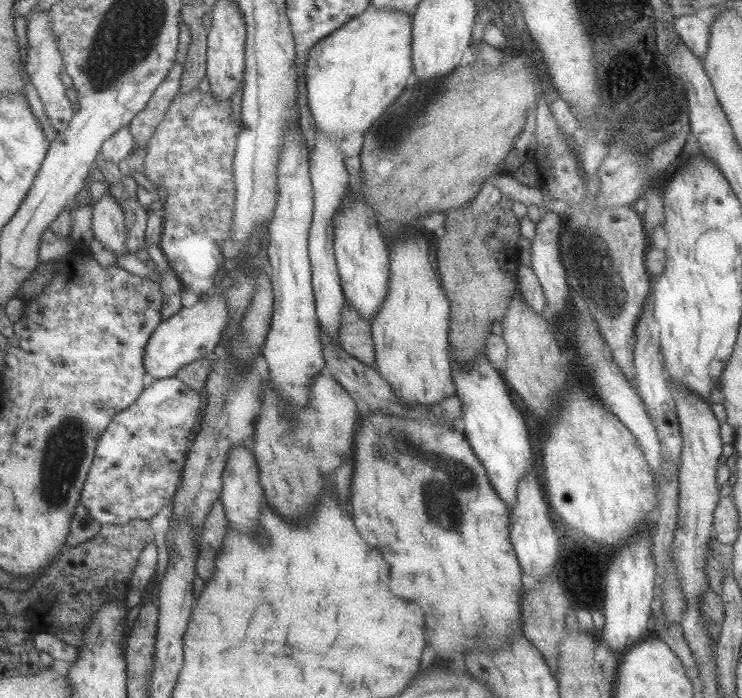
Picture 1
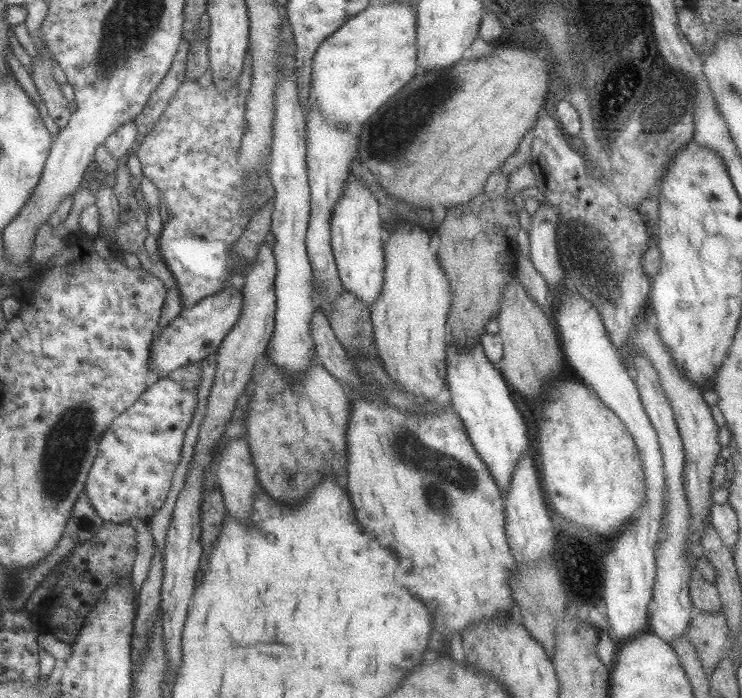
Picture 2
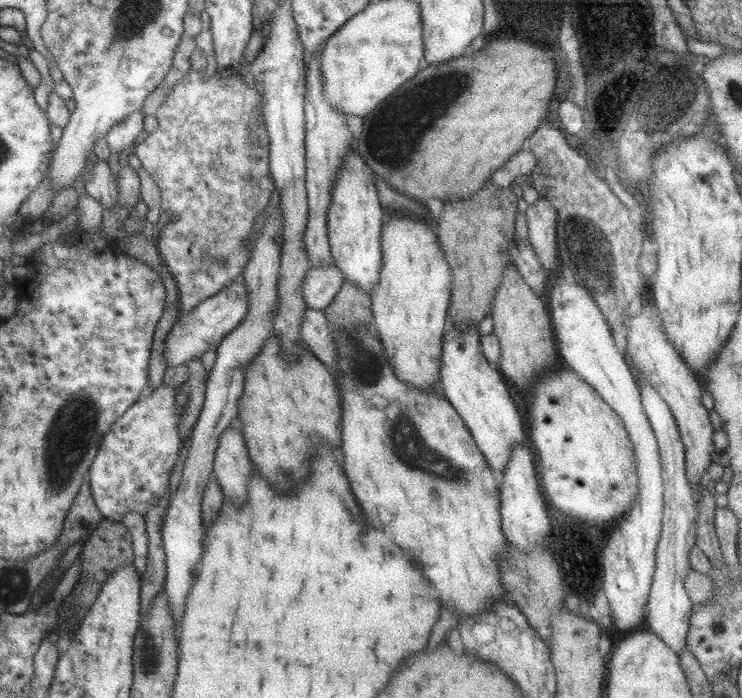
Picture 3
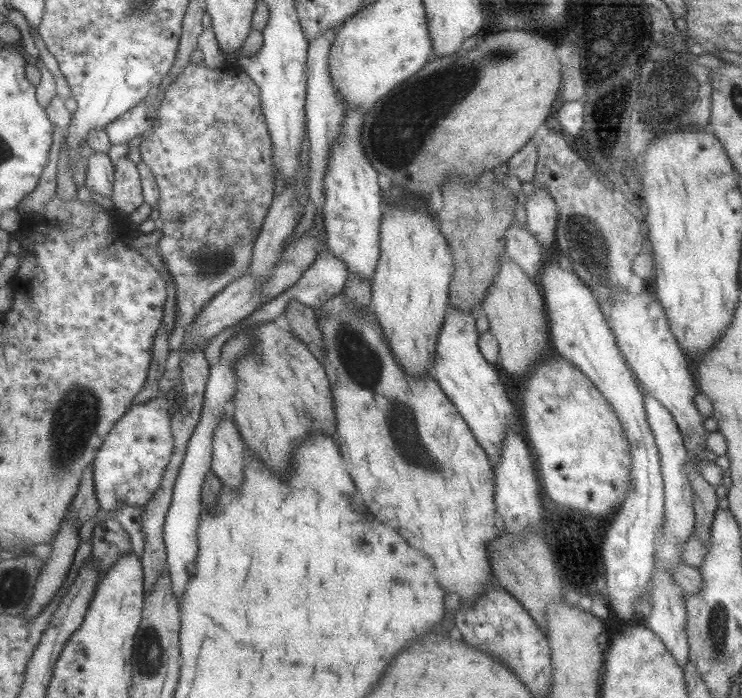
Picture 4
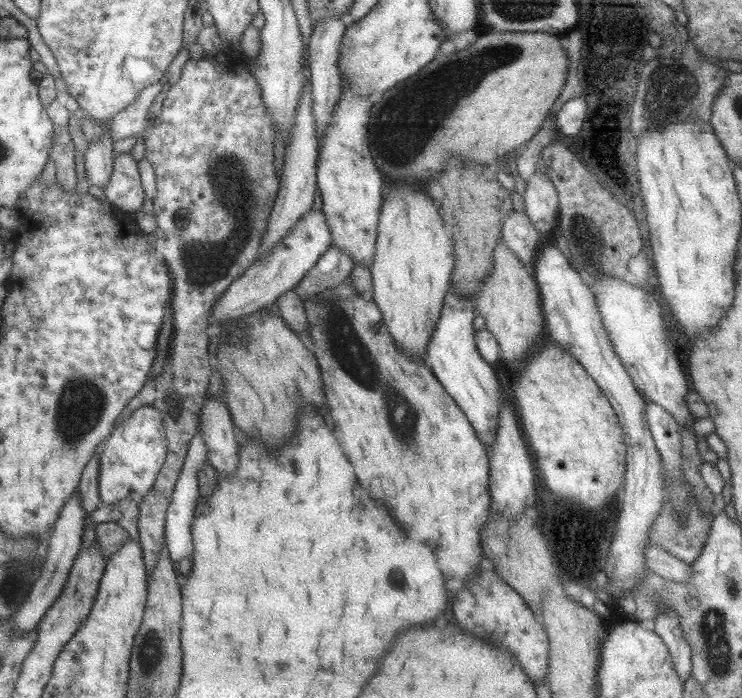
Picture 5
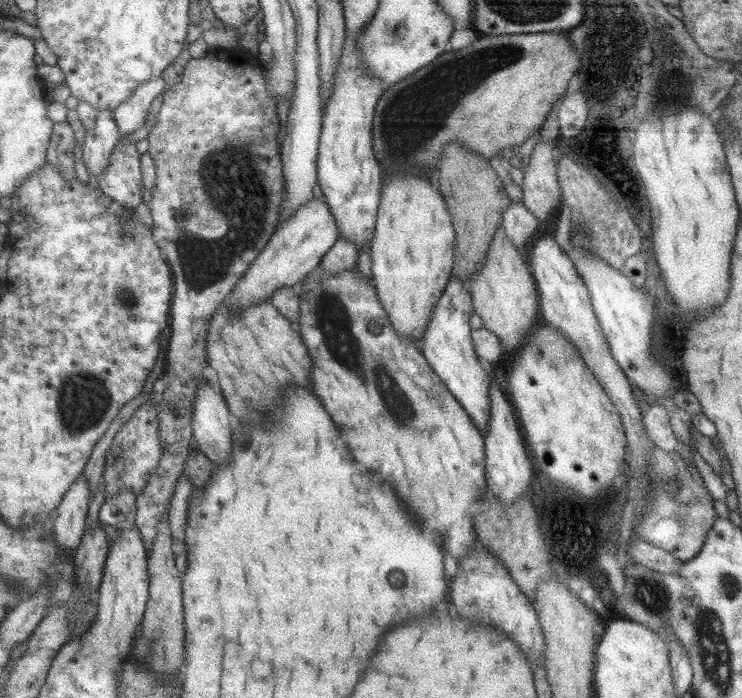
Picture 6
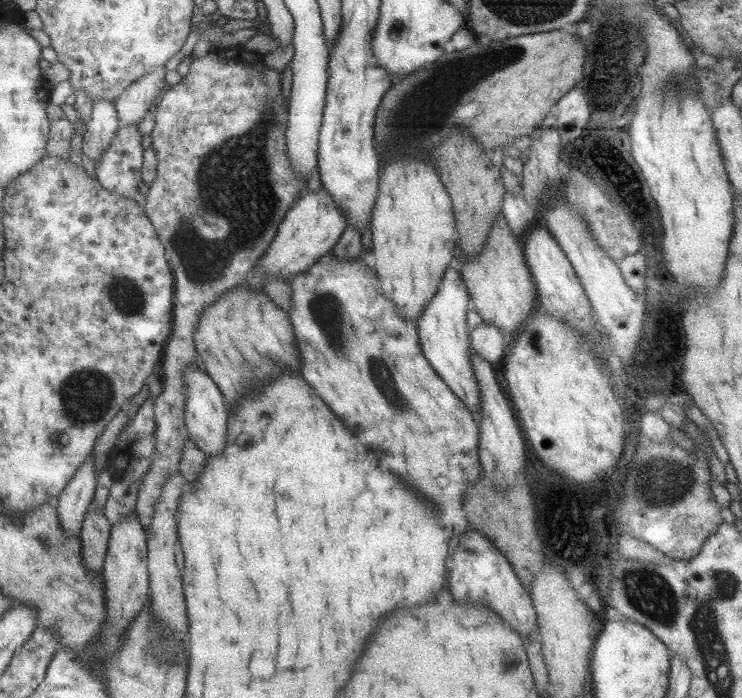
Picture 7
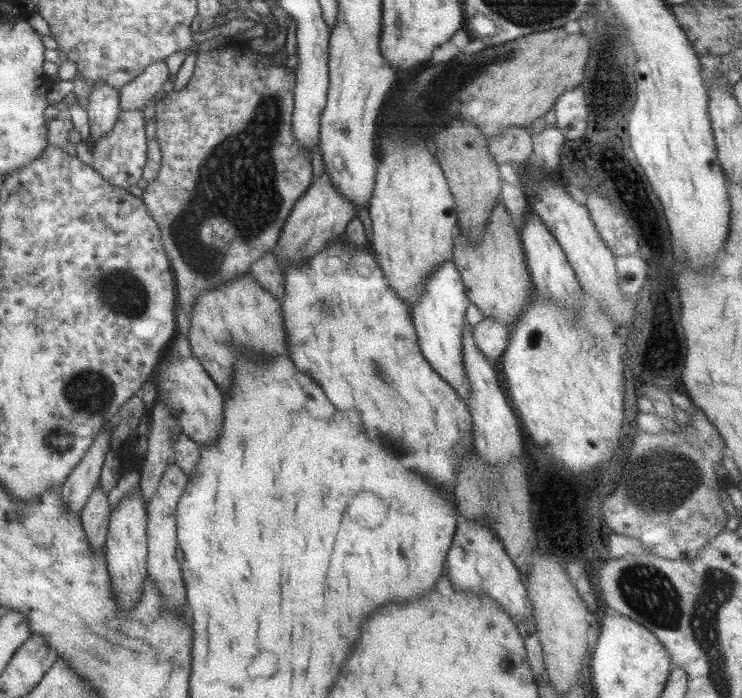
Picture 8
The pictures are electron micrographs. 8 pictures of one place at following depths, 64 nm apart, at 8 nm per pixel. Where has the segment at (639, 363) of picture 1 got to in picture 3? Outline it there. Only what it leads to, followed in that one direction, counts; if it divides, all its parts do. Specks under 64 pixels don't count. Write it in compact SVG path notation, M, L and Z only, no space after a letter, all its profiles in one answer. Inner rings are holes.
M643 374L637 376L636 384L639 388L643 412L647 416L649 426L654 432L658 444L664 502L662 529L655 549L655 568L645 606L644 628L655 634L678 656L686 644L688 620L692 613L693 604L683 586L683 579L691 569L688 556L696 539L698 512L694 492L685 476L684 446L670 408L655 392L655 388L651 388L649 380Z

